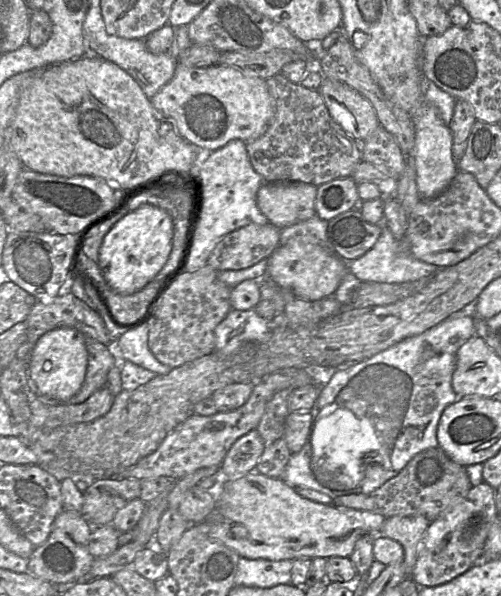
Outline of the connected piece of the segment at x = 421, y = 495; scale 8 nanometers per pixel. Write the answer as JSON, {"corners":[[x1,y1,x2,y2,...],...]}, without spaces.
{"corners":[[440,448,425,450,416,455,398,475,368,494,349,494,333,499,334,506,368,511,384,516,424,516,430,522,461,502,472,484,466,467,452,461]]}

